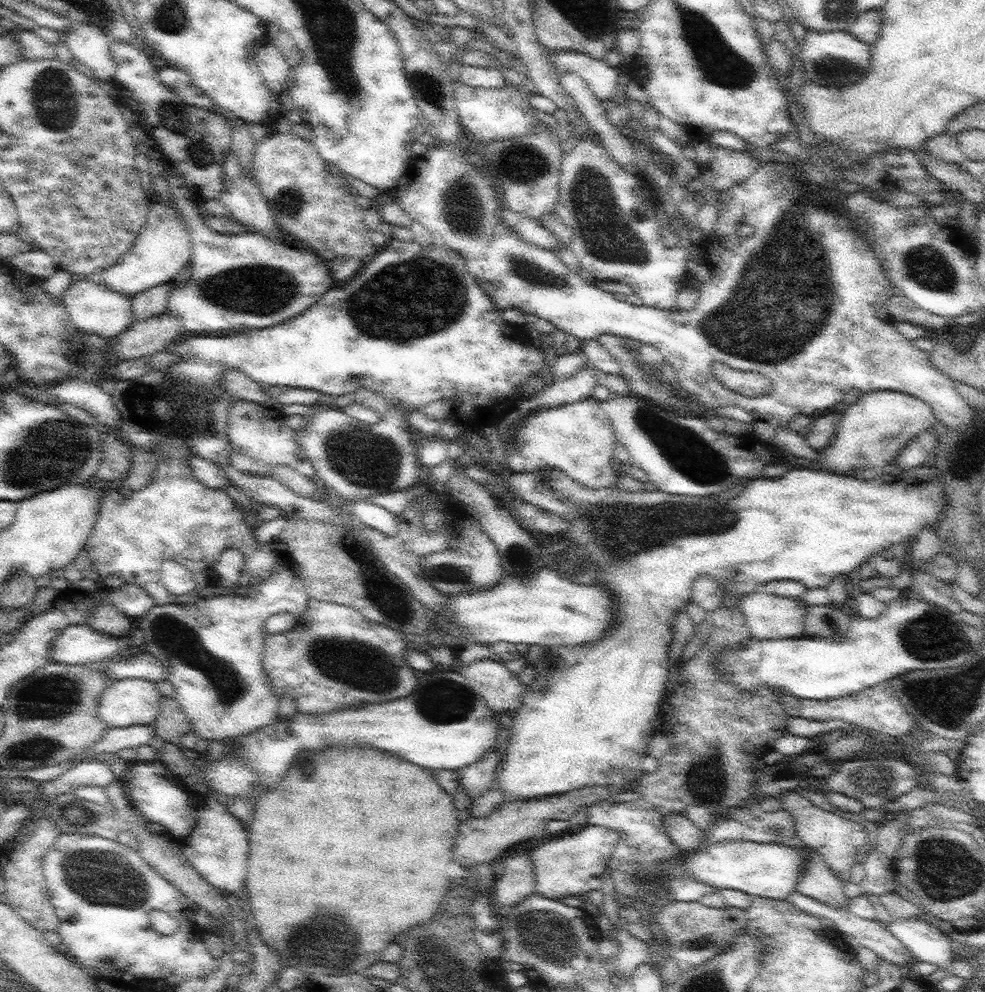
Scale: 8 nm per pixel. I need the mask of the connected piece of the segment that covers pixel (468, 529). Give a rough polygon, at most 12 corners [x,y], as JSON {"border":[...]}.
{"border":[[477,518],[458,519],[456,550],[422,557],[448,596],[488,589],[504,574]]}

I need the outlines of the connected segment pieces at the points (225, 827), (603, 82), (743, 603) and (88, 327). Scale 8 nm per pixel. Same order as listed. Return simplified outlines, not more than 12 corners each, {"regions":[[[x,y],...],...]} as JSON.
{"regions":[[[206,794],[184,856],[214,888],[245,888],[249,828]],[[574,50],[548,52],[556,72],[583,78],[601,101],[617,93],[620,68]],[[760,585],[738,604],[751,636],[802,636],[808,606]],[[97,277],[62,294],[72,324],[112,341],[134,322],[132,294]]]}

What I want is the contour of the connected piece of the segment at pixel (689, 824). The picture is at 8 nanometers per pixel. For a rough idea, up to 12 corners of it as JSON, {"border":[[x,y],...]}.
{"border":[[684,813],[662,817],[683,854],[704,845],[705,831]]}

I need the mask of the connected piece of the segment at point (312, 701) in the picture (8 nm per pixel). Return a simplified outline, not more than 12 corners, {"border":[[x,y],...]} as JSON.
{"border":[[316,599],[266,632],[276,695],[311,716],[407,697],[403,632]]}

